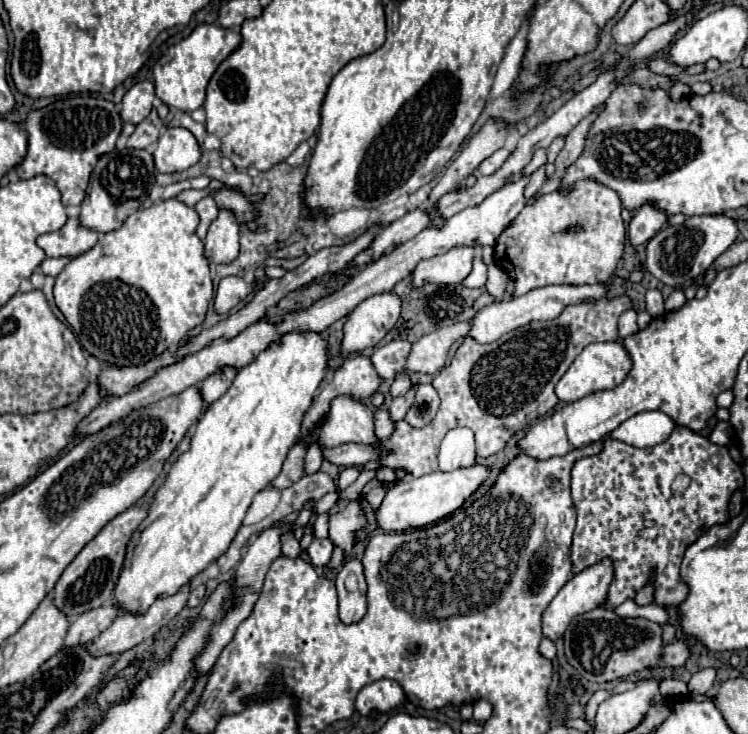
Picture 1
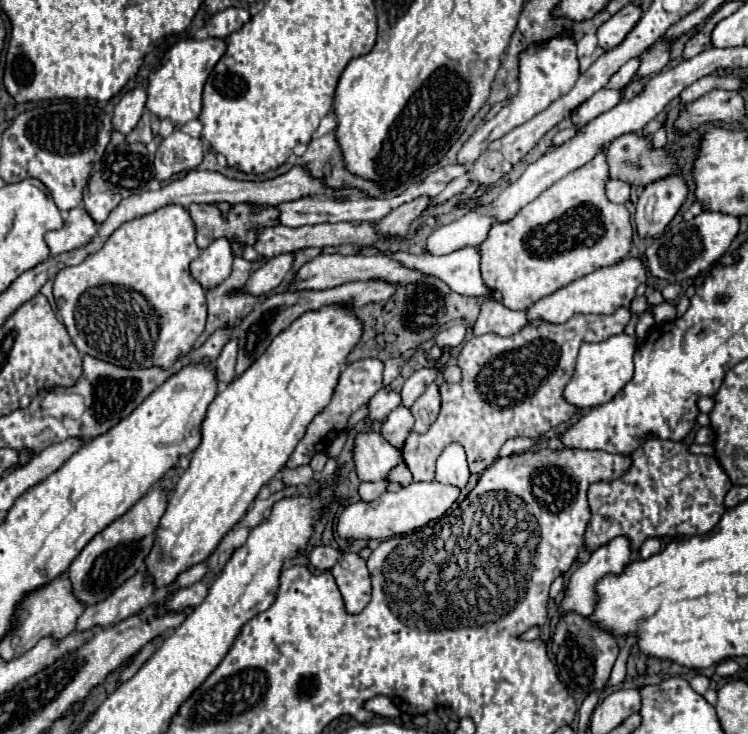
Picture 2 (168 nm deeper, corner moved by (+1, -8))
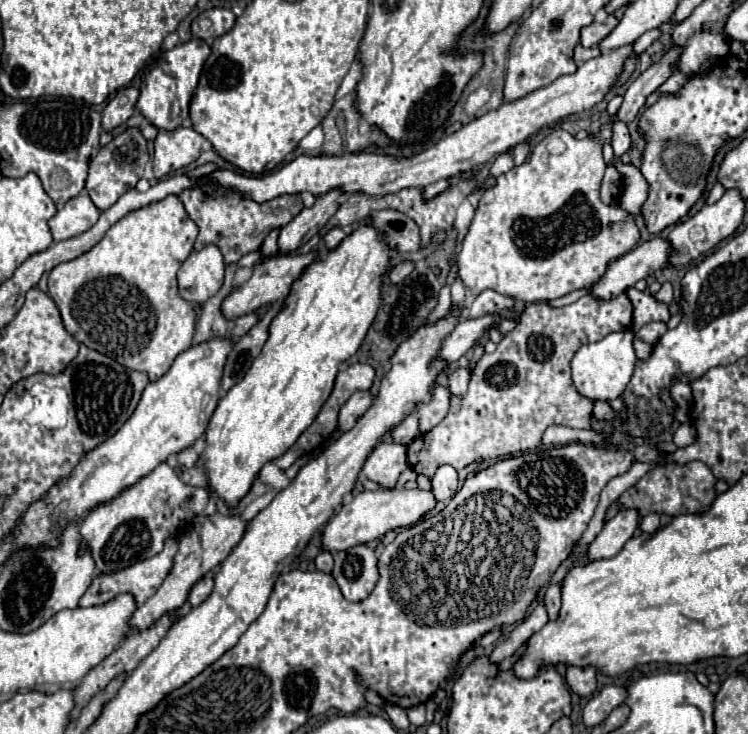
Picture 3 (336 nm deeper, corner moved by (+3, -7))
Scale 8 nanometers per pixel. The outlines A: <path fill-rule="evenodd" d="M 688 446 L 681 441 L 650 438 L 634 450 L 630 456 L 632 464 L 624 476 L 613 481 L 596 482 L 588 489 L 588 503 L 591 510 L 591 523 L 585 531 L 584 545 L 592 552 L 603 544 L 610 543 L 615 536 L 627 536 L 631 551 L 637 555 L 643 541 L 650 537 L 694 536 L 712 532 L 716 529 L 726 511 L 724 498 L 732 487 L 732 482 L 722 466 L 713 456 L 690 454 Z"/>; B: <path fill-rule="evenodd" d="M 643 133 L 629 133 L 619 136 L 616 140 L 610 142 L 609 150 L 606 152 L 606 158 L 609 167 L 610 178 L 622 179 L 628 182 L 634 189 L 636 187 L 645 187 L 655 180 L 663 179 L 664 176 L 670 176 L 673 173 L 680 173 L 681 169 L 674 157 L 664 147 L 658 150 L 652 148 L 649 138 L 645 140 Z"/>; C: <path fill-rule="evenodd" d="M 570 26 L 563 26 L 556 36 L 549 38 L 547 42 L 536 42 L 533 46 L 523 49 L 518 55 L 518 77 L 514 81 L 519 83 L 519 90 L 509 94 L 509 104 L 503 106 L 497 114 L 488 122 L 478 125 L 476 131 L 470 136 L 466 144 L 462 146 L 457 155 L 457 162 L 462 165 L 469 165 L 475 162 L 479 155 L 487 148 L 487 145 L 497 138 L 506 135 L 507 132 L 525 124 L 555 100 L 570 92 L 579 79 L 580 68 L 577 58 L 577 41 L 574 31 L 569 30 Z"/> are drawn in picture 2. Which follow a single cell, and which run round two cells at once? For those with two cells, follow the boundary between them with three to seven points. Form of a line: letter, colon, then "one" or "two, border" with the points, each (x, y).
A: one
B: one
C: one

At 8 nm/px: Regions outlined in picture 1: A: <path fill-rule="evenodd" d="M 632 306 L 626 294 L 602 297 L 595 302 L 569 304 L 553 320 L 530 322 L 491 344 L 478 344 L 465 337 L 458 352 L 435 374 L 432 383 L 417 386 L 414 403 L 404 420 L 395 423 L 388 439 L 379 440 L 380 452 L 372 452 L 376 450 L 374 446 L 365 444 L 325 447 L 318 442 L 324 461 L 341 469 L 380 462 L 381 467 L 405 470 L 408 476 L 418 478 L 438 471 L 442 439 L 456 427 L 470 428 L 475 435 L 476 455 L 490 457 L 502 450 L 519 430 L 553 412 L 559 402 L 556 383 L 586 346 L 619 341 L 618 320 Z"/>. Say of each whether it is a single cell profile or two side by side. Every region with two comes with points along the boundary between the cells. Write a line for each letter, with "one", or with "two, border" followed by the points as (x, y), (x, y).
A: two, border (432, 383), (431, 386), (440, 400), (437, 412), (421, 427), (411, 426), (404, 421)

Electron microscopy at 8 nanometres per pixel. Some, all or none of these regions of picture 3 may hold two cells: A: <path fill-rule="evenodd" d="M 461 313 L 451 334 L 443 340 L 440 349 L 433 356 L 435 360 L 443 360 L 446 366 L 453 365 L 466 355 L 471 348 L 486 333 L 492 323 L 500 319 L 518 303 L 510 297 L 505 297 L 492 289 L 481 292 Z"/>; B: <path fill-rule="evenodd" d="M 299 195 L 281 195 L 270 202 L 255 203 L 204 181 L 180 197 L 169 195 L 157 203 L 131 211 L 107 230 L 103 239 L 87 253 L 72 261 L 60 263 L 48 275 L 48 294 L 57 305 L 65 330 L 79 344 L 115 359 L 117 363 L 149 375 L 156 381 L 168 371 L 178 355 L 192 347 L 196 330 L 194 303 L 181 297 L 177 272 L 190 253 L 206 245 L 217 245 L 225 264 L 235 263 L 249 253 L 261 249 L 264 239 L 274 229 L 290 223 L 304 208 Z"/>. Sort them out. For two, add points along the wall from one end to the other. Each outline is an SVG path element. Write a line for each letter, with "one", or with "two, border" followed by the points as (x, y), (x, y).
A: two, border (499, 315), (491, 313), (483, 314), (479, 318), (459, 320)
B: two, border (180, 197), (179, 200), (186, 213), (197, 227), (197, 235), (193, 244), (194, 249)

